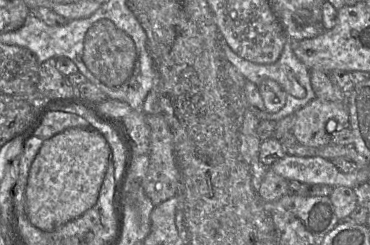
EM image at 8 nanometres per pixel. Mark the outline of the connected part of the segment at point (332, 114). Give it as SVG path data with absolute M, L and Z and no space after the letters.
M315 97L295 113L291 132L298 142L308 147L328 145L333 133L349 127L345 102L331 102Z

